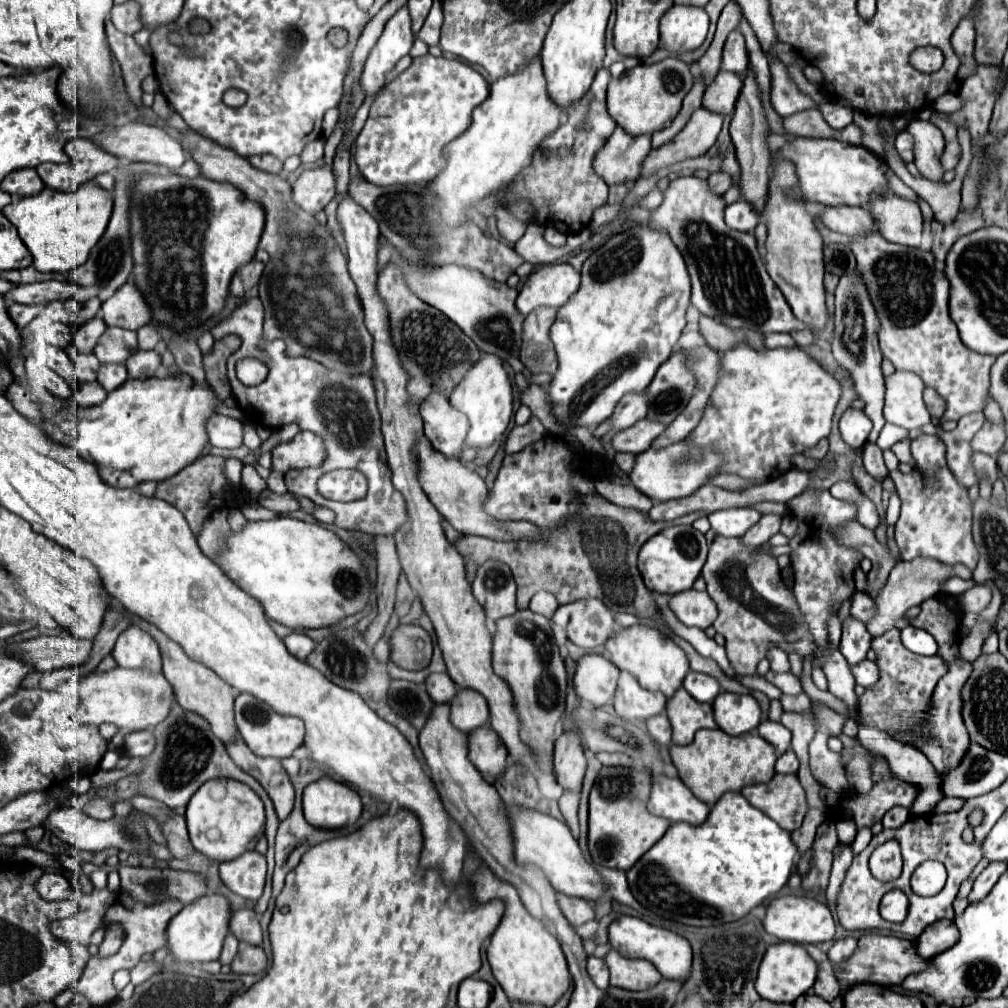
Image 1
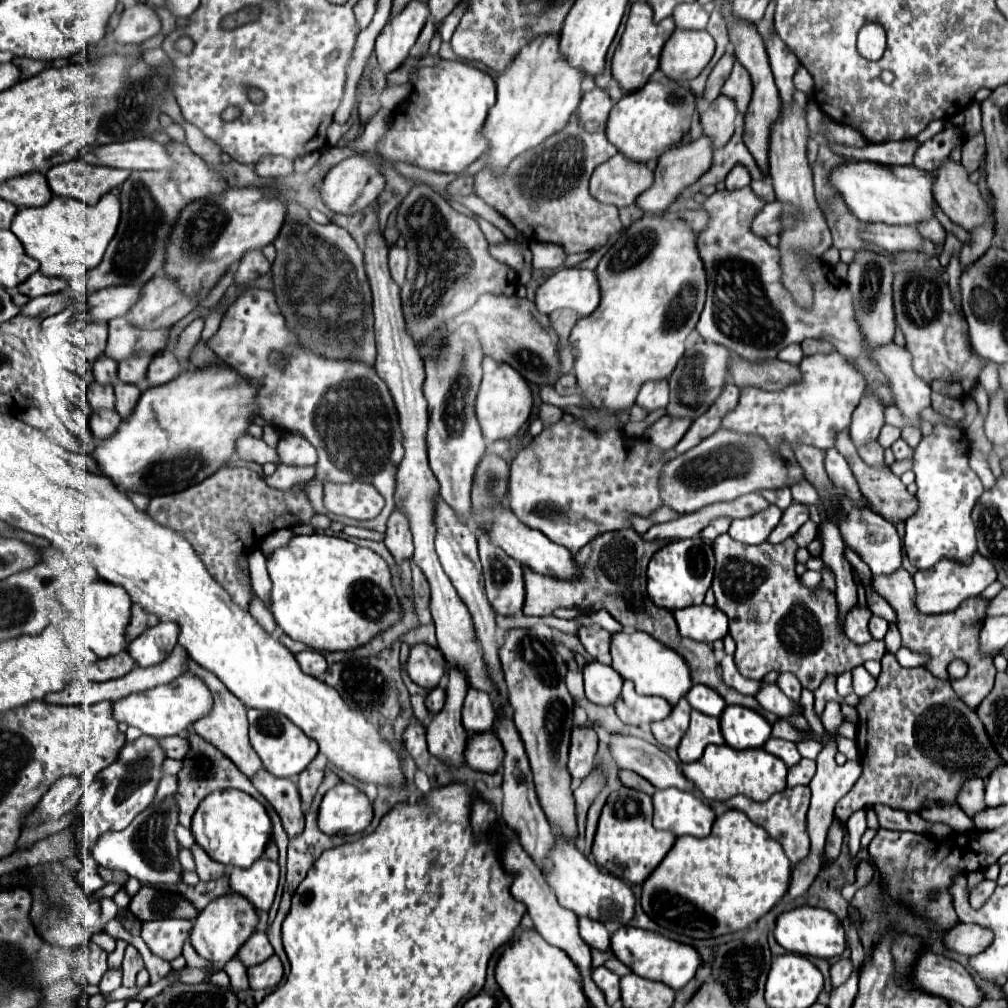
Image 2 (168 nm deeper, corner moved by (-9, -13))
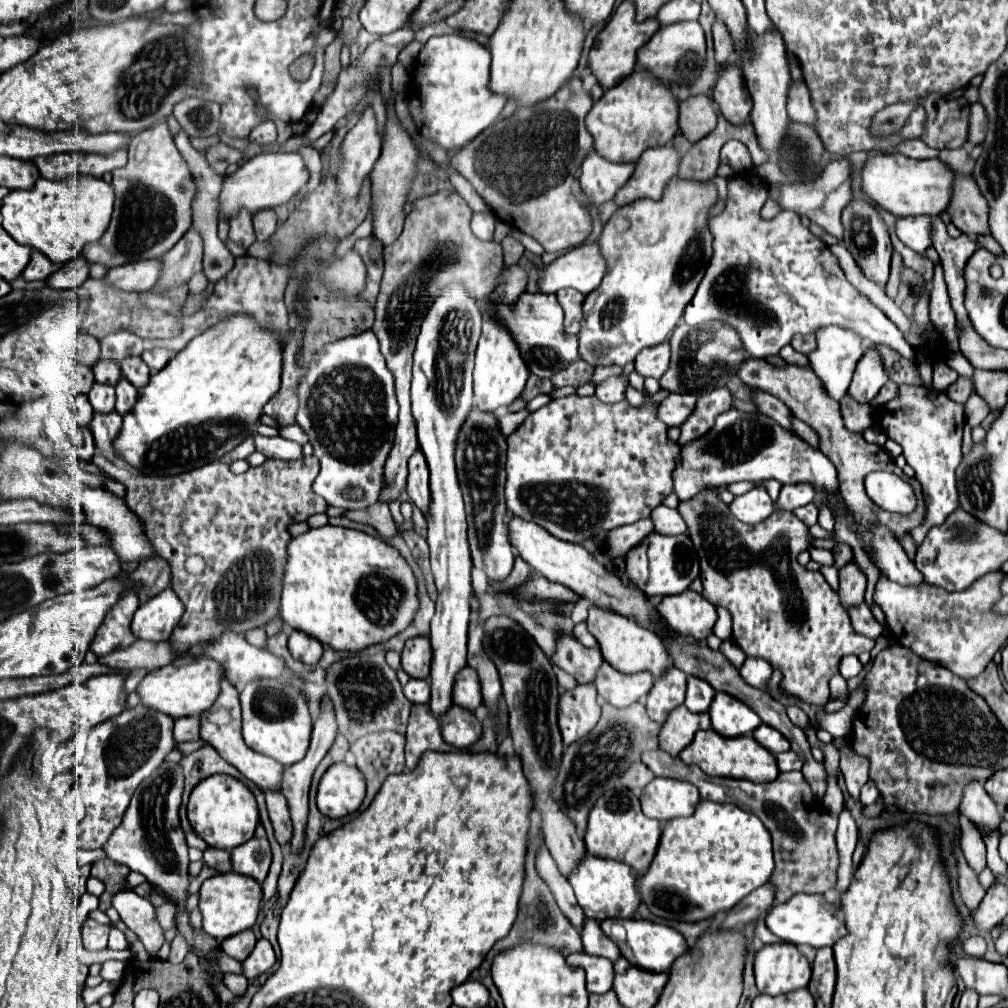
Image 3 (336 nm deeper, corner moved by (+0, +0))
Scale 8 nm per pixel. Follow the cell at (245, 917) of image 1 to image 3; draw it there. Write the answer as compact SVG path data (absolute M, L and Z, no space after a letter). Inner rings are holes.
M247 930L247 932L239 932L239 934L229 936L227 940L223 940L223 942L221 942L221 950L223 950L227 956L243 962L243 960L253 952L255 942L257 942L257 940L255 940L253 932Z

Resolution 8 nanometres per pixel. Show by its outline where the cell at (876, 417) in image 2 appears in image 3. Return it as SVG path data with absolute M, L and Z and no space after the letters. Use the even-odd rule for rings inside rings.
M869 346L861 356L861 360L857 362L857 368L849 386L849 396L861 404L869 404L887 380L889 378L883 366L883 358L875 350L875 346Z

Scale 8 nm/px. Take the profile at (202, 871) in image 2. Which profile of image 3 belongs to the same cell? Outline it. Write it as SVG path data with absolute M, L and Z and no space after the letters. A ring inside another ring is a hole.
M207 848L203 854L203 862L217 872L231 872L231 854L219 848Z

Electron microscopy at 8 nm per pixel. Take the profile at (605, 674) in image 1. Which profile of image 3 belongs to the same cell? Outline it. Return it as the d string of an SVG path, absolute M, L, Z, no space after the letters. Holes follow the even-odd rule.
M559 634L555 636L555 652L551 660L567 674L575 676L579 684L585 684L595 680L595 672L599 670L603 656L599 648L587 648L575 636Z

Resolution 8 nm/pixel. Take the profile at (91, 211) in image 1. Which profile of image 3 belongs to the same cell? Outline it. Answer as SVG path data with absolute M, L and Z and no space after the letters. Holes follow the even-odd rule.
M69 176L65 180L39 178L31 190L13 190L3 198L3 228L19 244L43 252L57 264L81 254L83 246L99 240L107 230L113 212L113 188L101 178Z

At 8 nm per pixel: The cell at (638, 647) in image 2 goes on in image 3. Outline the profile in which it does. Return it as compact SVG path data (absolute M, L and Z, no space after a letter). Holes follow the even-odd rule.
M591 606L585 624L587 624L589 632L597 638L603 658L609 664L613 664L613 668L617 668L619 672L633 674L633 672L649 670L657 678L659 674L663 674L663 668L669 668L669 664L671 664L665 642L655 632L651 632L651 628L641 626L635 620L629 620L629 618L619 616L615 612Z

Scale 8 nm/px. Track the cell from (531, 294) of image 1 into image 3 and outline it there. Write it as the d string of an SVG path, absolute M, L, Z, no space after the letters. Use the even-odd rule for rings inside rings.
M581 244L545 266L539 290L557 292L561 288L575 288L589 294L599 286L603 276L605 260L599 252L599 244Z

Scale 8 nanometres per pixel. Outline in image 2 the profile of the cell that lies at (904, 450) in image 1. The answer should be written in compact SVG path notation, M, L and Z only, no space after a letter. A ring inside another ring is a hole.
M898 439L898 441L892 445L892 451L894 451L896 461L910 461L912 455L914 455L914 449L912 449L910 445L904 445L902 439Z

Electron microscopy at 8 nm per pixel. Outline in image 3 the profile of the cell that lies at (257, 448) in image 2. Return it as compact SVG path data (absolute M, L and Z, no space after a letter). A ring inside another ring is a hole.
M255 434L255 448L265 454L267 458L277 458L277 460L299 460L303 458L303 448L291 440L285 440L281 436L277 438L265 438Z

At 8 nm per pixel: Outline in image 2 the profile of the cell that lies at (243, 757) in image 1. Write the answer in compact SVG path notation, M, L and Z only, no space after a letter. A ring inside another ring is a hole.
M258 771L250 777L252 785L264 793L268 803L274 805L276 813L282 819L282 825L290 837L296 837L304 829L304 809L300 801L300 793L294 781L272 777L268 771Z

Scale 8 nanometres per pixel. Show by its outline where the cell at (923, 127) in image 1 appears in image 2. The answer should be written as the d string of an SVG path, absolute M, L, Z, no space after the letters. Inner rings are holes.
M950 157L942 159L934 177L932 193L942 211L966 231L982 225L984 217L988 217L988 205L980 197L978 185L970 183L964 167Z

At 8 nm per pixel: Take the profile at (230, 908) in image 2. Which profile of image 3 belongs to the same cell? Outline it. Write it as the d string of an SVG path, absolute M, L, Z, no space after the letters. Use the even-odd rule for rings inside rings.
M227 872L207 878L201 886L201 900L199 900L199 908L203 914L203 930L215 936L219 942L225 940L227 936L249 930L257 920L261 898L263 898L263 888L251 876Z

